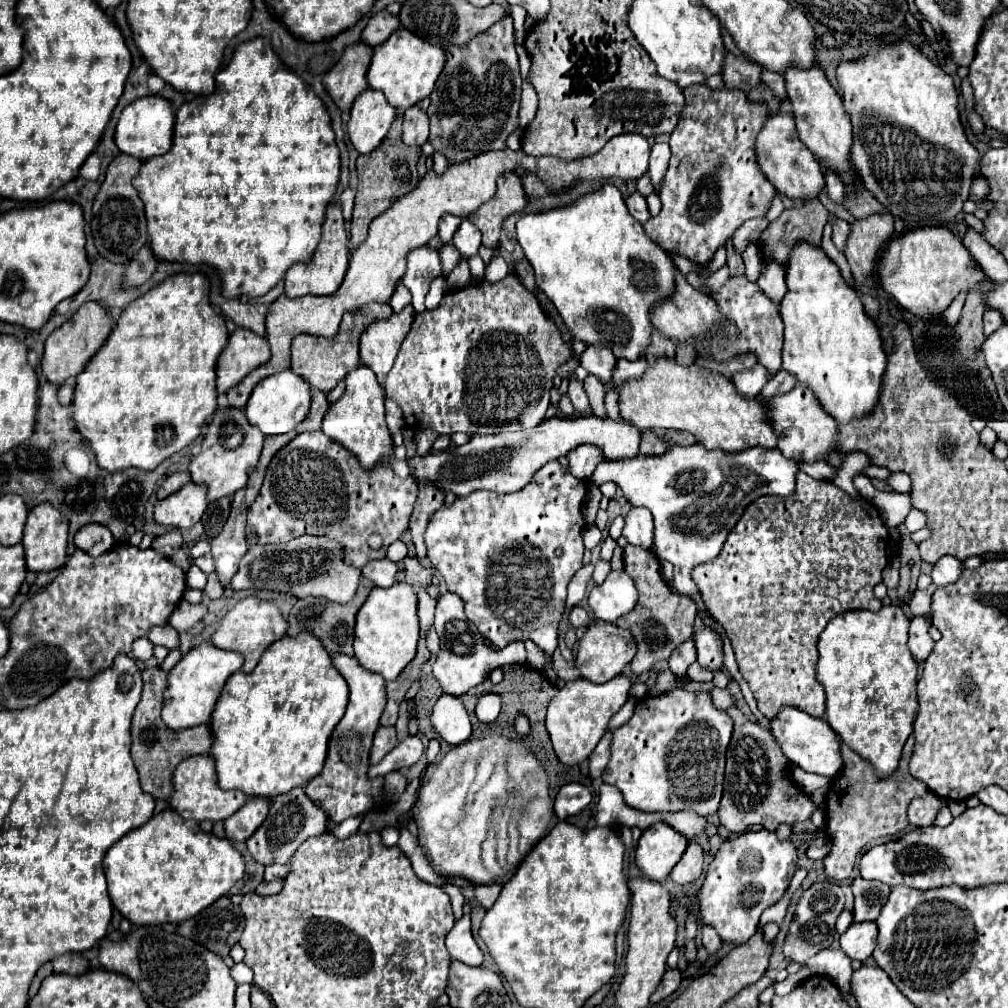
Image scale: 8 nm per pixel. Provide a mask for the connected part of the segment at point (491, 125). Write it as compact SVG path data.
M505 16L487 32L481 32L475 40L463 44L463 48L449 48L445 56L445 68L429 96L429 142L437 152L443 152L451 164L469 160L481 152L505 148L507 136L519 126L517 112L523 82L511 18Z

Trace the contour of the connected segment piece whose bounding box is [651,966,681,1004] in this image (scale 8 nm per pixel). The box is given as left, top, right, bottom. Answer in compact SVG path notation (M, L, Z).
M665 966L665 974L663 974L663 980L659 982L661 986L657 988L657 992L651 996L651 1002L655 1004L655 1002L659 1002L659 1000L663 1000L663 998L667 998L667 996L671 996L677 988L679 988L679 984L681 984L681 972L679 972L679 968L675 966L675 968L671 968L671 966Z

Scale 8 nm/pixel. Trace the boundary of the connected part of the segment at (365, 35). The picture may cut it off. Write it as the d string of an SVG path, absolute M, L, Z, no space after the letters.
M381 10L371 16L367 26L361 32L361 42L369 44L371 48L383 44L395 30L399 28L399 18L391 16L387 10Z

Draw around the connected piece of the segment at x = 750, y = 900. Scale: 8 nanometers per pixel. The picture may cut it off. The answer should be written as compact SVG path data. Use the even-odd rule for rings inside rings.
M761 828L757 832L745 832L733 840L725 840L709 864L701 892L697 892L703 924L711 924L719 932L721 940L729 940L733 944L747 942L755 934L763 910L781 900L795 870L797 850L793 842L779 840L771 830Z

